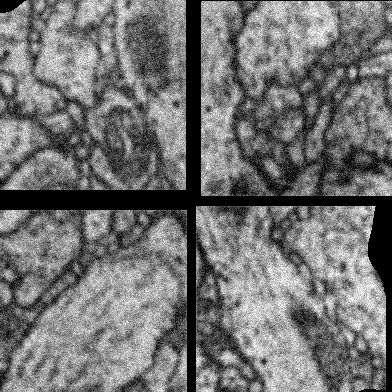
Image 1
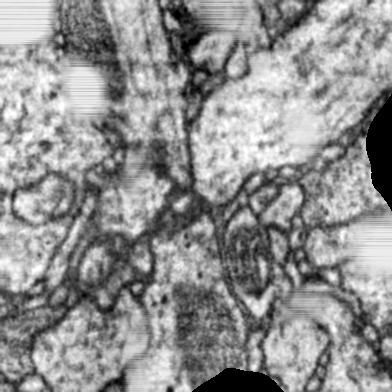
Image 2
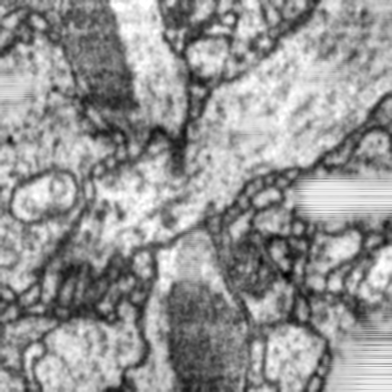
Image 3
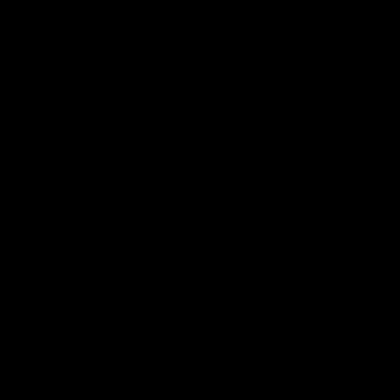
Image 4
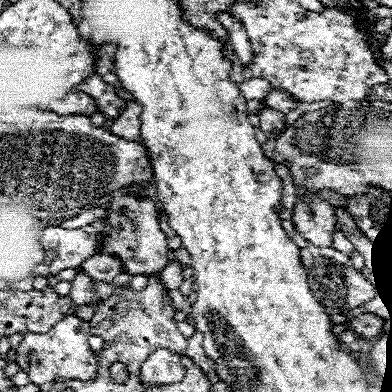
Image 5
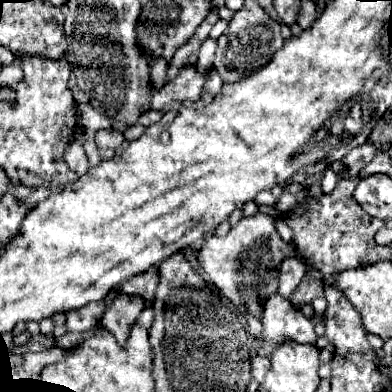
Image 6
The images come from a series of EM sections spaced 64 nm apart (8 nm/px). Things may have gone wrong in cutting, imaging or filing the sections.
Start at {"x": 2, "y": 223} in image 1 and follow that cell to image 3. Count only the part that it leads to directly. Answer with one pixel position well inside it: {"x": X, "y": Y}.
{"x": 327, "y": 251}

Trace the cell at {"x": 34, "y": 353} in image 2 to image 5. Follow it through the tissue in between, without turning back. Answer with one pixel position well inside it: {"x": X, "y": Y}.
{"x": 38, "y": 48}

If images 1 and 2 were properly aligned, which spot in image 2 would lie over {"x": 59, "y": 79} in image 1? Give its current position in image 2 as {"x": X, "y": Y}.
{"x": 304, "y": 326}

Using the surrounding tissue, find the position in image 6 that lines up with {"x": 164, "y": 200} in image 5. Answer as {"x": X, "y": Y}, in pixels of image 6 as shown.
{"x": 207, "y": 226}

